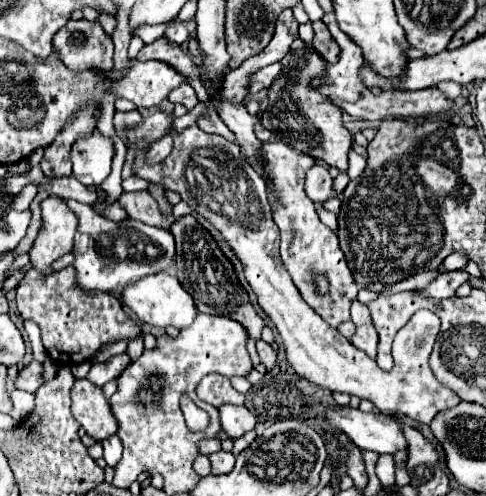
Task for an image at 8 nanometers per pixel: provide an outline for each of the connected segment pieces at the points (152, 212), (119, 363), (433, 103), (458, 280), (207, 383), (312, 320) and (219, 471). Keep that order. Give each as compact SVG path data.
M122 193L120 195L120 203L126 207L130 219L142 221L146 225L152 227L160 227L160 229L170 229L174 223L172 215L162 215L156 199L148 193Z
M126 353L122 355L116 355L112 357L112 361L106 361L106 363L100 363L100 365L92 365L92 369L88 371L86 379L92 383L92 385L98 385L102 387L104 383L120 377L120 373L128 367L128 357Z
M332 11L324 13L322 21L342 51L340 51L340 61L334 65L326 65L324 77L312 81L312 89L316 87L316 91L320 91L320 95L328 97L336 107L346 111L350 117L362 119L362 121L384 121L384 119L410 119L410 117L430 117L430 115L440 117L440 115L448 115L452 111L454 99L448 99L438 87L428 87L428 89L420 89L420 91L388 91L388 93L372 95L364 87L362 79L358 77L358 71L362 67L360 49L356 49L356 45L352 45L352 41L348 41L346 33L340 31Z
M440 271L440 275L428 287L418 289L418 293L428 299L448 299L466 281L468 281L466 271Z
M208 375L200 381L200 385L196 387L198 397L204 403L210 403L214 407L224 405L224 403L236 403L242 405L244 403L244 395L238 393L232 385L228 377L220 377L220 375Z
M148 115L144 121L126 131L128 147L146 139L144 147L134 153L132 175L176 191L182 201L186 201L198 215L202 215L214 229L222 233L224 241L242 263L246 283L256 293L258 305L278 331L290 367L300 377L330 391L368 399L378 411L396 413L400 417L408 415L422 425L430 425L438 413L452 409L462 401L452 389L444 387L434 377L428 365L428 357L440 331L440 319L432 311L420 309L398 331L394 337L394 367L390 371L382 371L376 361L368 359L366 353L356 349L346 337L320 319L308 307L308 303L304 303L296 285L292 285L288 271L284 265L280 265L280 235L272 221L270 203L266 199L266 181L252 169L250 163L244 161L236 145L204 133L196 125L190 125L180 133L182 137L174 139L172 153L162 163L146 163L148 147L158 141L160 135L168 135L172 131L170 127L172 119L168 115Z
M218 451L218 453L212 453L208 459L212 465L212 475L224 475L234 469L234 455L232 453Z

